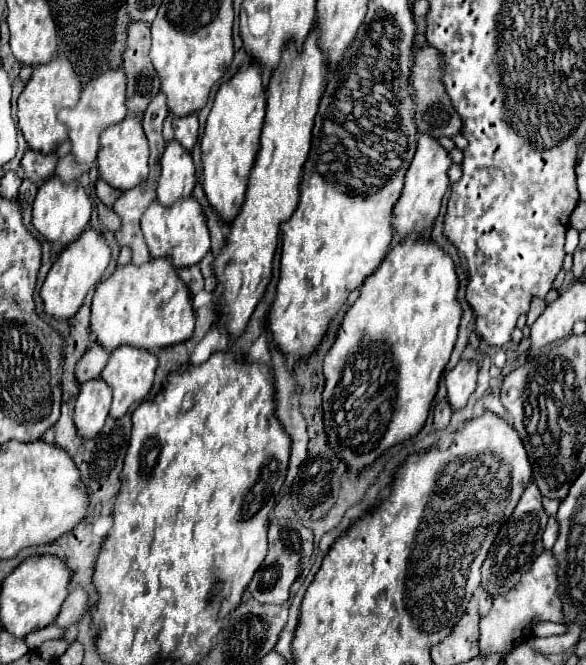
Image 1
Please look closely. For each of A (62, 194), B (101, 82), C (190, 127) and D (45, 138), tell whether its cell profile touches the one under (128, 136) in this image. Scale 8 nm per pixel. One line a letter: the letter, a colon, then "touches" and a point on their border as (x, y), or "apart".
A: apart
B: touches (100, 135)
C: apart
D: apart

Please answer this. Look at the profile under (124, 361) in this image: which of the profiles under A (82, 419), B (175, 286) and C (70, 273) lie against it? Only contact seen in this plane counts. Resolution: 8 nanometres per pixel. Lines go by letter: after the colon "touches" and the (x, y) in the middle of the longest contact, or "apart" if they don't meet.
A: touches (111, 393)
B: touches (134, 347)
C: apart

